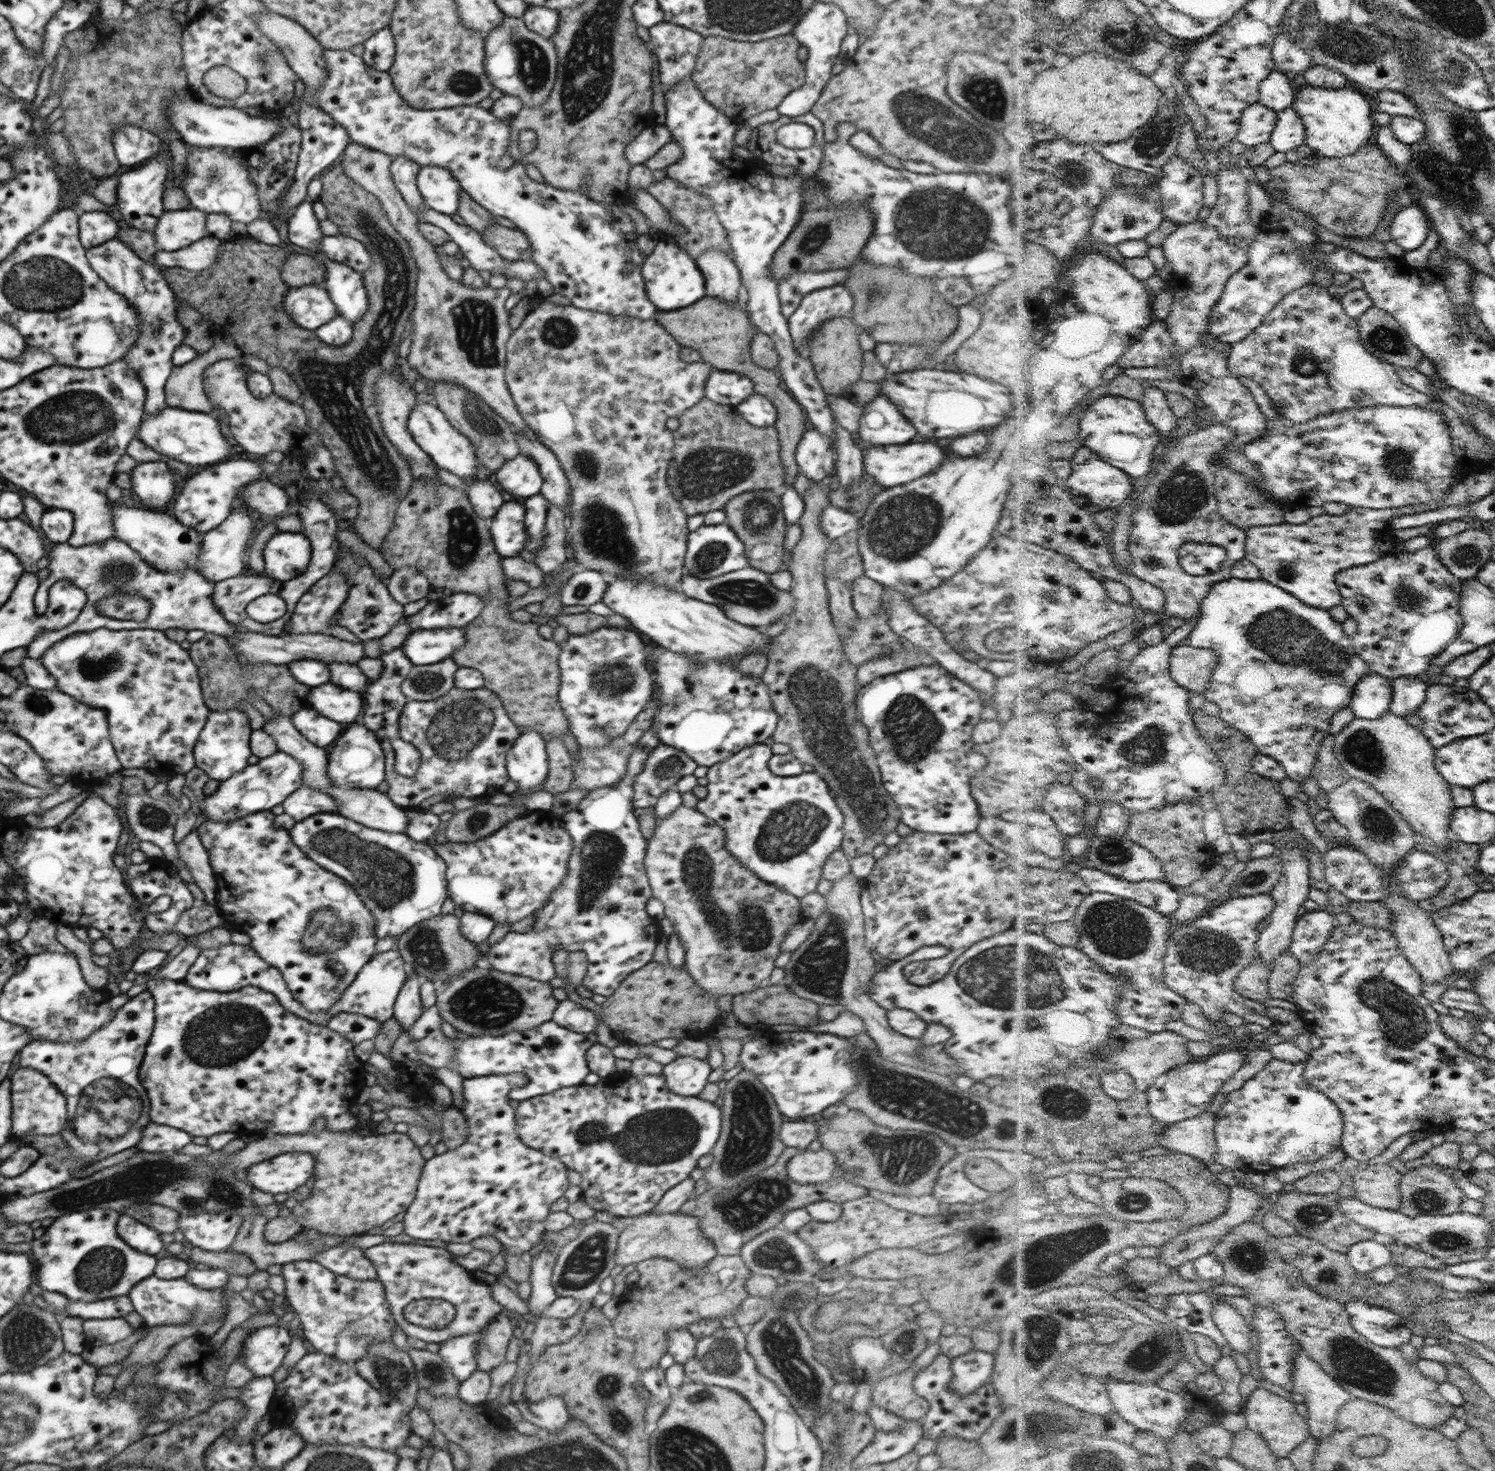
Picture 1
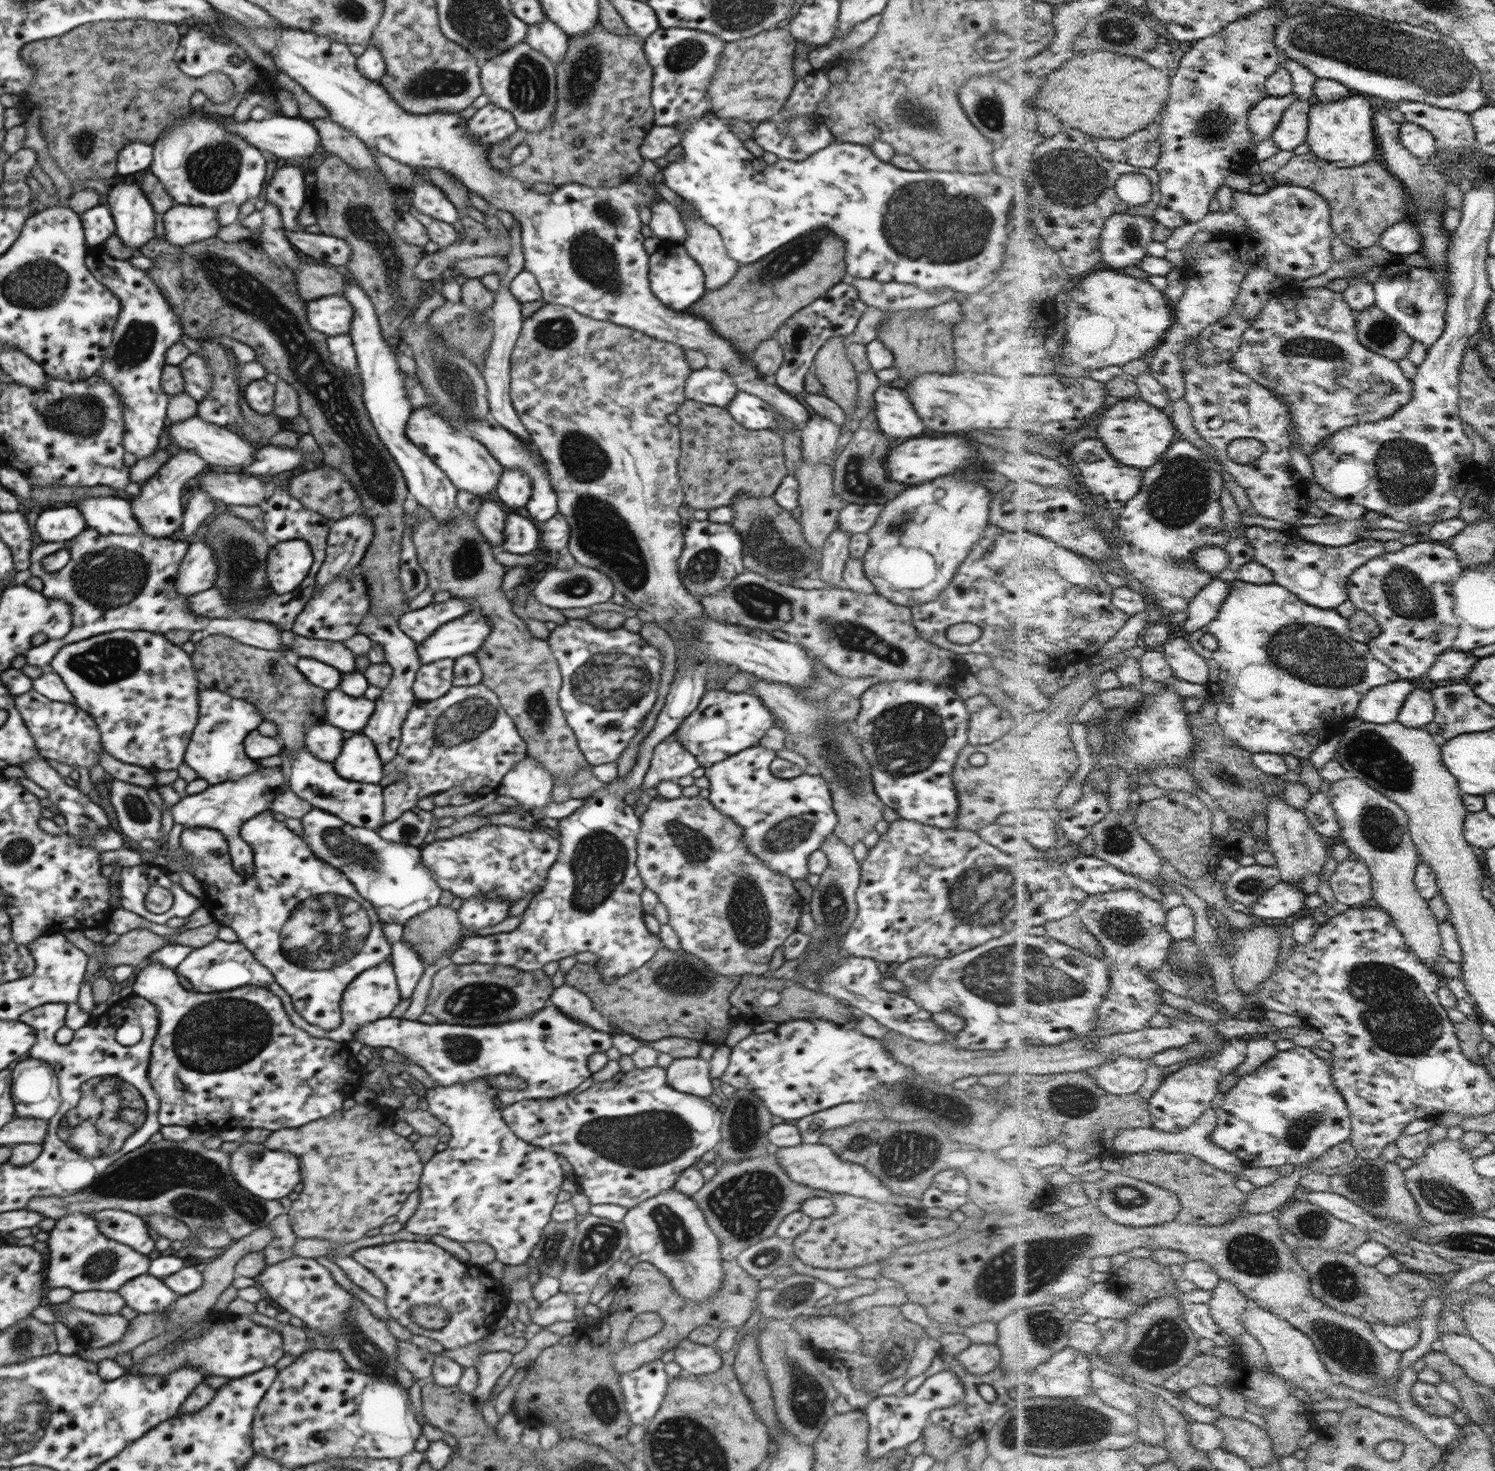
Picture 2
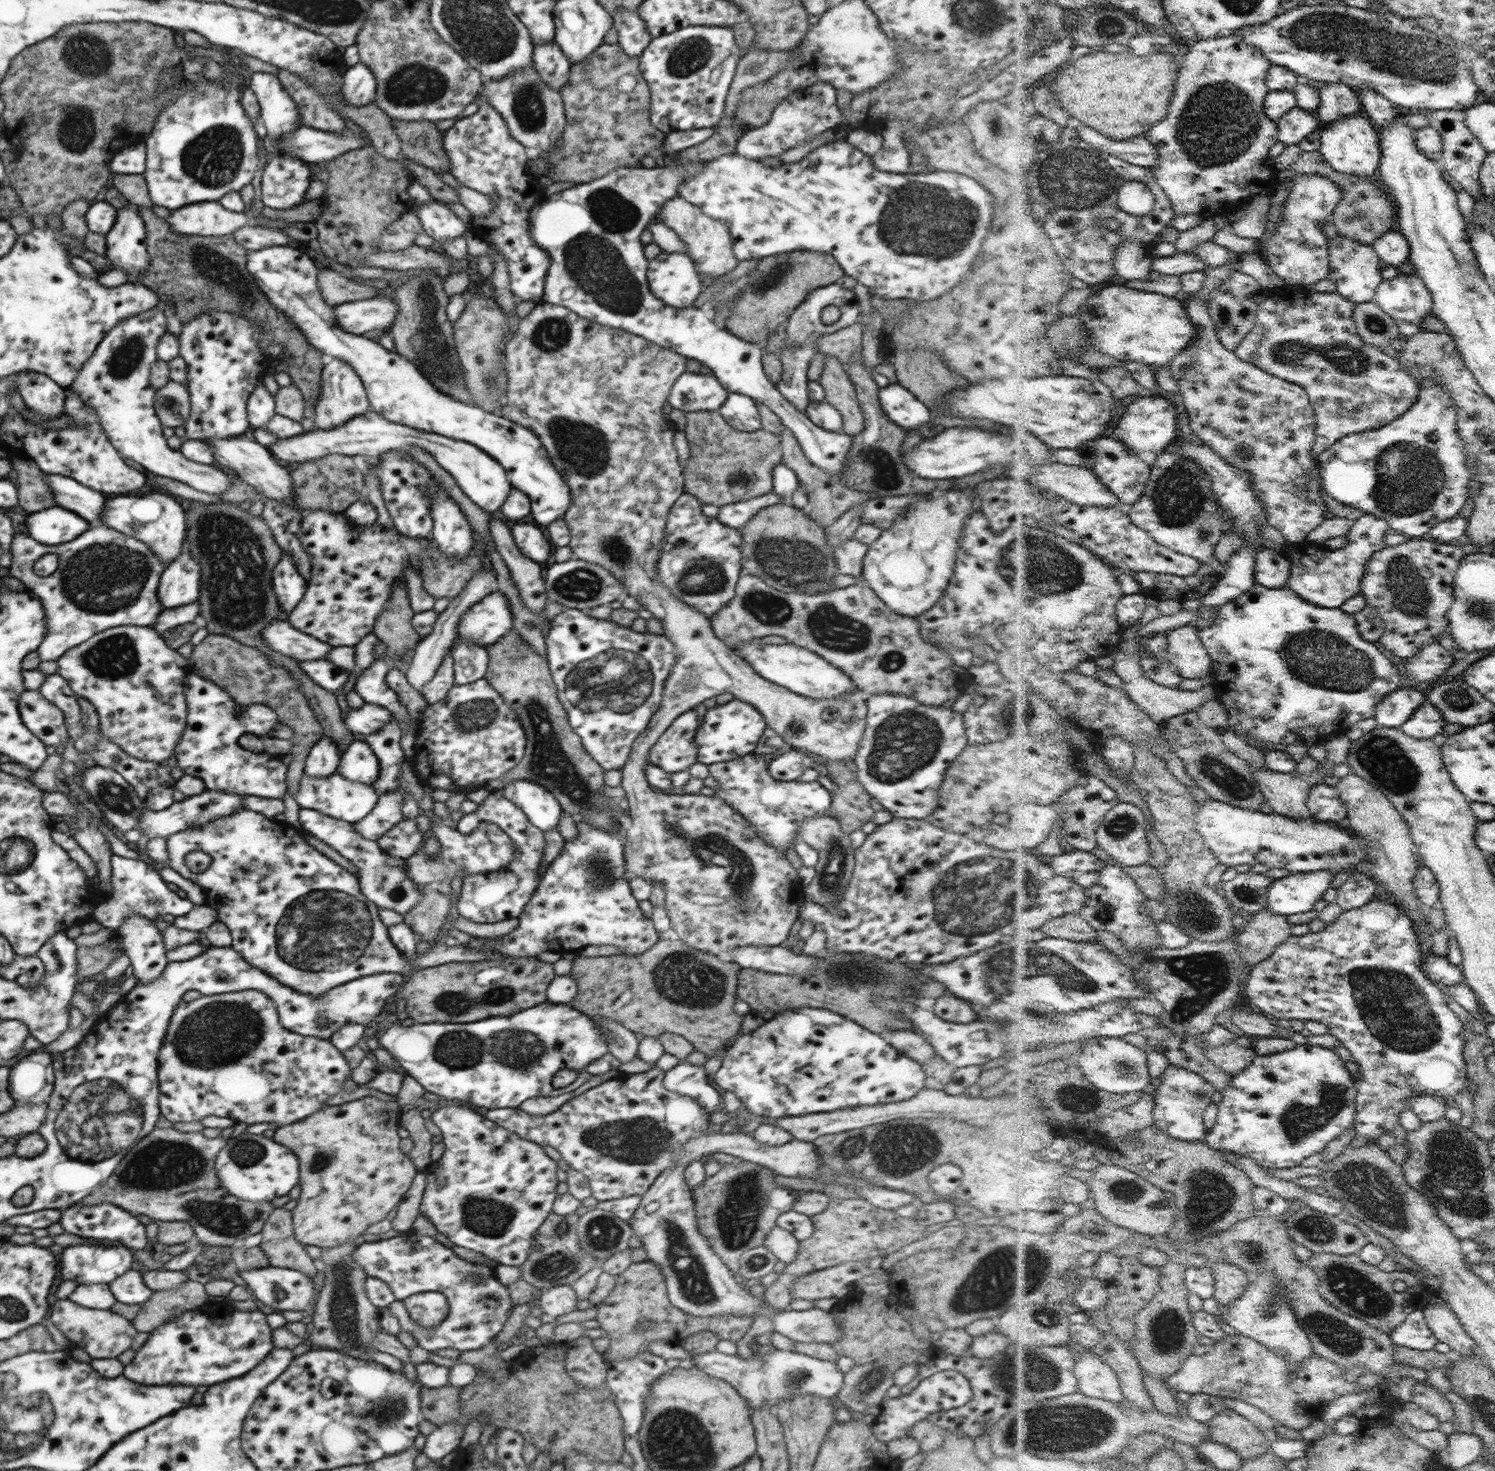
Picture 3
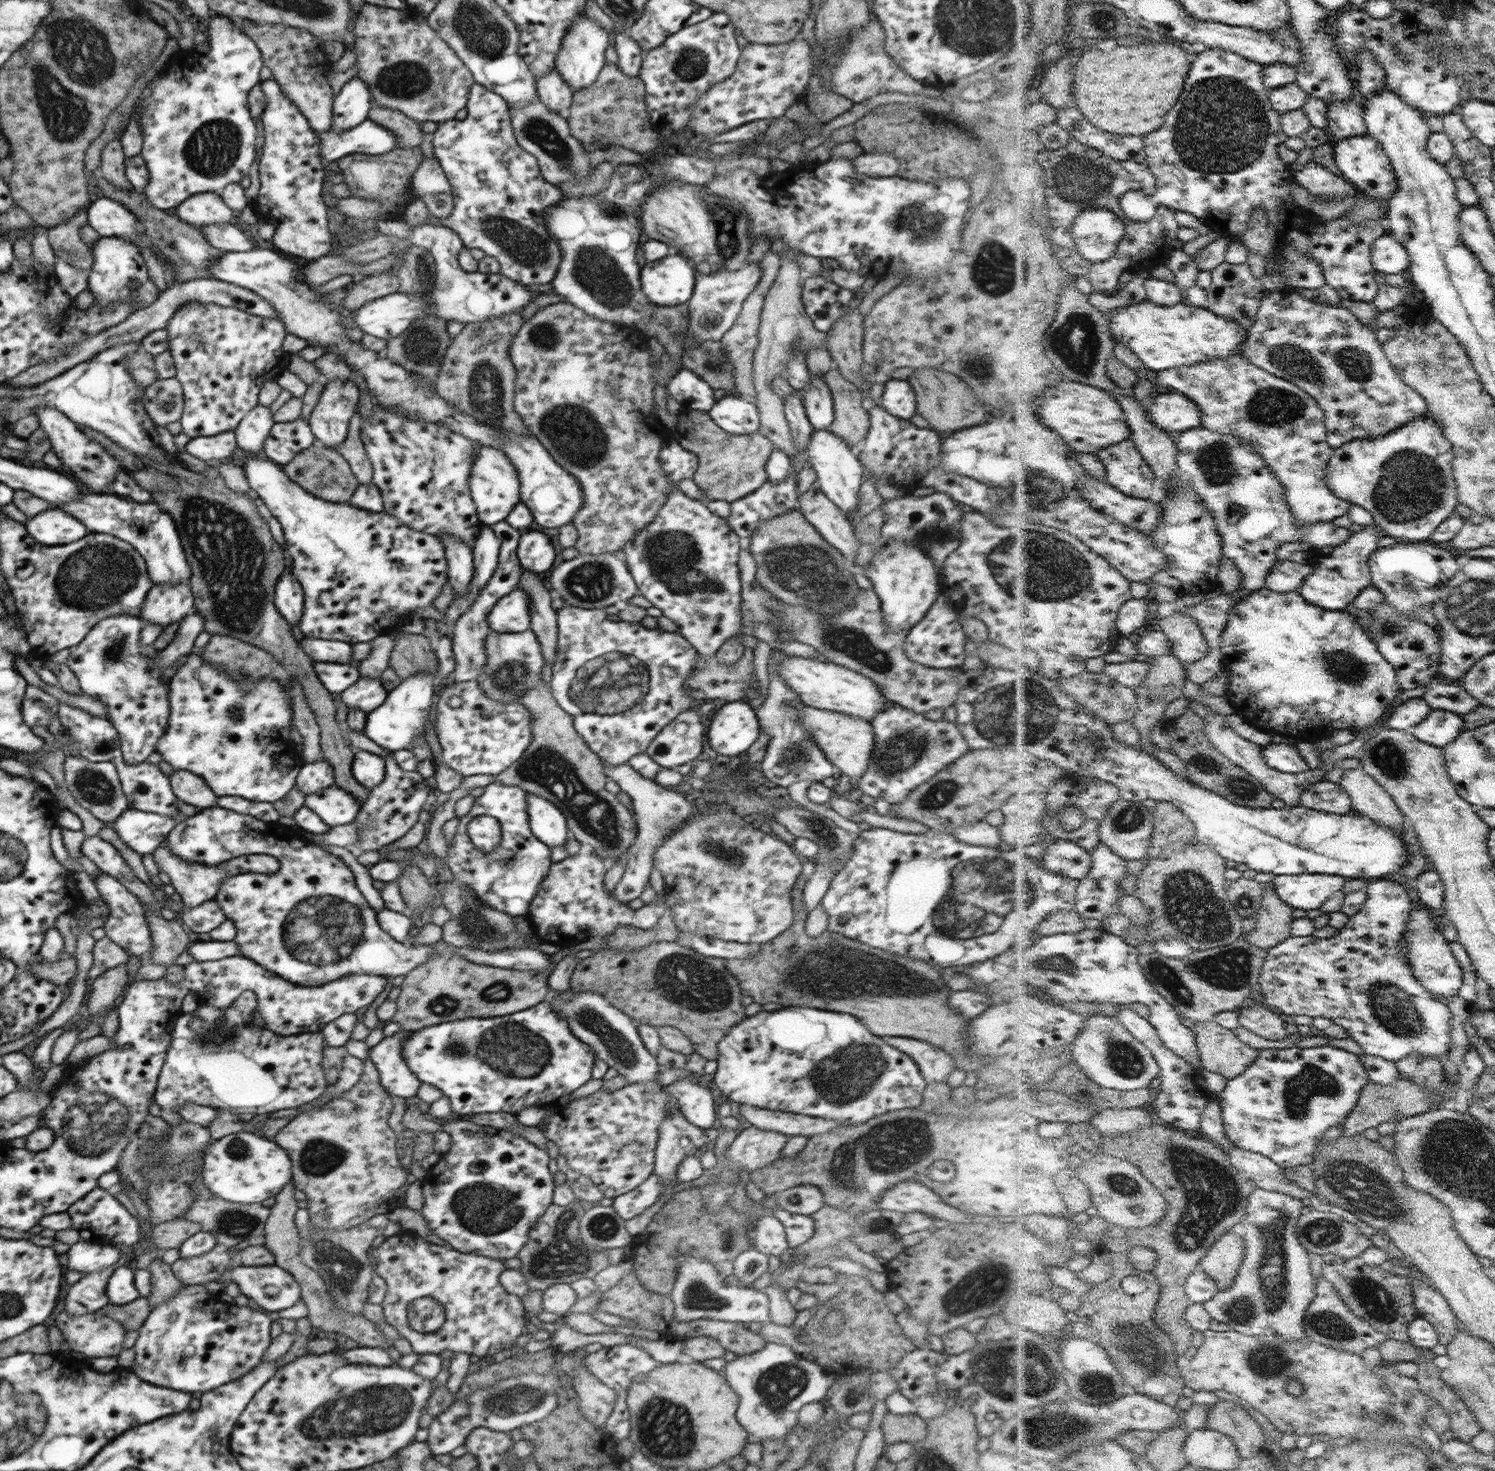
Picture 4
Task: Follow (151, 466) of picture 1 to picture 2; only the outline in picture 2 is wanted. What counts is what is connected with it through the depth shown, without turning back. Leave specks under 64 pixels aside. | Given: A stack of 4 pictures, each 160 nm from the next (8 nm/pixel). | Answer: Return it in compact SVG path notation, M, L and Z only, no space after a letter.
M181 450L172 455L152 477L140 483L135 488L135 497L128 501L141 530L155 539L166 539L176 532L183 523L182 500L186 497L184 492L188 492L195 476L208 468L203 458L190 451Z

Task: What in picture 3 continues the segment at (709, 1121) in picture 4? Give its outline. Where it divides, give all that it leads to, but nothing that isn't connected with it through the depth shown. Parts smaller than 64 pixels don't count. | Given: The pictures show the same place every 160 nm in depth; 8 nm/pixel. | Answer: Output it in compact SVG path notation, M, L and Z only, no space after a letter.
M682 1061L678 1066L665 1071L663 1085L666 1090L698 1101L710 1116L720 1104L720 1094L708 1081L702 1065Z

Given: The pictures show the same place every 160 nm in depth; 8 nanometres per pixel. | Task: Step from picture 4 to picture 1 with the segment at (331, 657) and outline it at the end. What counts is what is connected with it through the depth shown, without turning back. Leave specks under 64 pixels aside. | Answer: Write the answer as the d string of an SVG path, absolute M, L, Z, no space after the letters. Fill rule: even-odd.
M116 538L106 539L101 543L87 544L84 546L70 546L66 543L57 543L47 557L49 576L42 580L35 594L35 609L43 613L47 609L49 589L60 580L70 581L72 585L82 589L87 594L87 601L77 619L60 630L46 630L38 635L34 642L27 647L28 658L39 659L62 639L75 633L90 633L100 628L110 630L152 629L164 631L168 628L183 628L184 630L204 630L216 636L228 637L237 632L242 625L228 622L223 614L216 608L212 600L212 593L216 582L206 580L200 573L186 569L183 571L156 570L150 563L130 548L125 542ZM111 594L137 594L150 601L150 612L146 620L118 620L103 615L97 609L97 602Z

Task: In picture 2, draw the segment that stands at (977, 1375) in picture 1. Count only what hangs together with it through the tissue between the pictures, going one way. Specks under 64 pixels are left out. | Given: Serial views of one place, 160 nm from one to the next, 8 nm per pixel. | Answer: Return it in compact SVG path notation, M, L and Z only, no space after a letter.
M971 1343L956 1357L970 1374L975 1375L988 1374L1001 1362L1001 1352L997 1344Z

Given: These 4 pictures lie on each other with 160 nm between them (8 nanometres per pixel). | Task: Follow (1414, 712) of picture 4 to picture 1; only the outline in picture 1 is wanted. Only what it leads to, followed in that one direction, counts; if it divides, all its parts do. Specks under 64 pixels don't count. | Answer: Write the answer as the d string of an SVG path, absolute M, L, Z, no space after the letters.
M1372 672L1360 681L1356 691L1351 709L1357 717L1380 719L1391 712L1395 697L1392 679Z

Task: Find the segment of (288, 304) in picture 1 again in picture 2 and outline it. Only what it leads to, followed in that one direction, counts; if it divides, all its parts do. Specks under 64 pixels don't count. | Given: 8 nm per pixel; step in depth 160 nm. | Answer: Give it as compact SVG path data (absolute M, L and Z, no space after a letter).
M342 295L324 296L305 303L307 319L314 330L327 336L349 334L354 308Z

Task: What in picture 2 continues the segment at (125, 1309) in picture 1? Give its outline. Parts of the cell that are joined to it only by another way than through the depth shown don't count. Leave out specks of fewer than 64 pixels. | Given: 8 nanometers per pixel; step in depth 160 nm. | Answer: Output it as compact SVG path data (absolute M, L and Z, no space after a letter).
M89 1290L73 1293L68 1303L74 1308L81 1308L94 1314L116 1314L124 1306L125 1300L114 1291Z

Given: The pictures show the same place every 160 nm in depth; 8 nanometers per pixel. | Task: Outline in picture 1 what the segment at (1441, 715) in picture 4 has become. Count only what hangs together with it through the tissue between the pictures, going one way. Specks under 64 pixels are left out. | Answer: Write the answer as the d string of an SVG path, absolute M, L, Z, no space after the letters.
M1400 677L1392 679L1395 697L1392 703L1392 713L1398 716L1410 716L1418 714L1418 711L1424 707L1426 698L1428 698L1429 688L1425 677Z

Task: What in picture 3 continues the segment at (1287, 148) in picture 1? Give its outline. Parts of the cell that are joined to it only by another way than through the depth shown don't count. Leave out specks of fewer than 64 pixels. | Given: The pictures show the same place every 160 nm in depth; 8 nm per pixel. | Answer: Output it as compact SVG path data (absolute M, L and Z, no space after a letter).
M1300 105L1292 109L1285 117L1279 120L1281 126L1281 142L1300 144L1304 138L1322 128L1322 120L1316 112L1306 110Z

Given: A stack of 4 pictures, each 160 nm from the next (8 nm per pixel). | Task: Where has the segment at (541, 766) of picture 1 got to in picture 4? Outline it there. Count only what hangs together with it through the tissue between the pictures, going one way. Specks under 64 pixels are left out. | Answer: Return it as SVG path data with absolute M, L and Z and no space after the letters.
M527 795L529 827L534 836L546 846L565 846L570 829L562 811L538 795Z

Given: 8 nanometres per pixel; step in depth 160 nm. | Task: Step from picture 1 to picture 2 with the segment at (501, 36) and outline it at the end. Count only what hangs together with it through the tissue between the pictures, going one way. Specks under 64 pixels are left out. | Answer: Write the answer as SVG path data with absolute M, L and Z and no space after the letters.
M523 40L514 48L487 60L480 70L483 93L490 103L512 113L517 128L537 132L551 124L557 103L557 70L544 54Z

